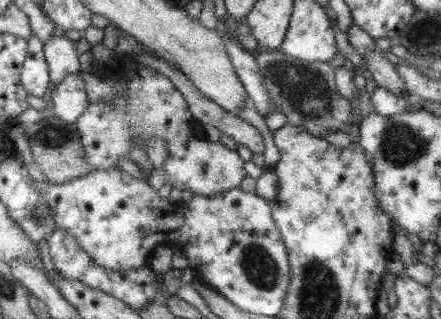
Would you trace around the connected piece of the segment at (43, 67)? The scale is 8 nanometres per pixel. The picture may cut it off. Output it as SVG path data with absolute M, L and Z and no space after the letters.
M31 34L28 42L28 52L20 74L23 88L31 96L42 97L48 92L51 84L48 64L44 55L44 42Z

